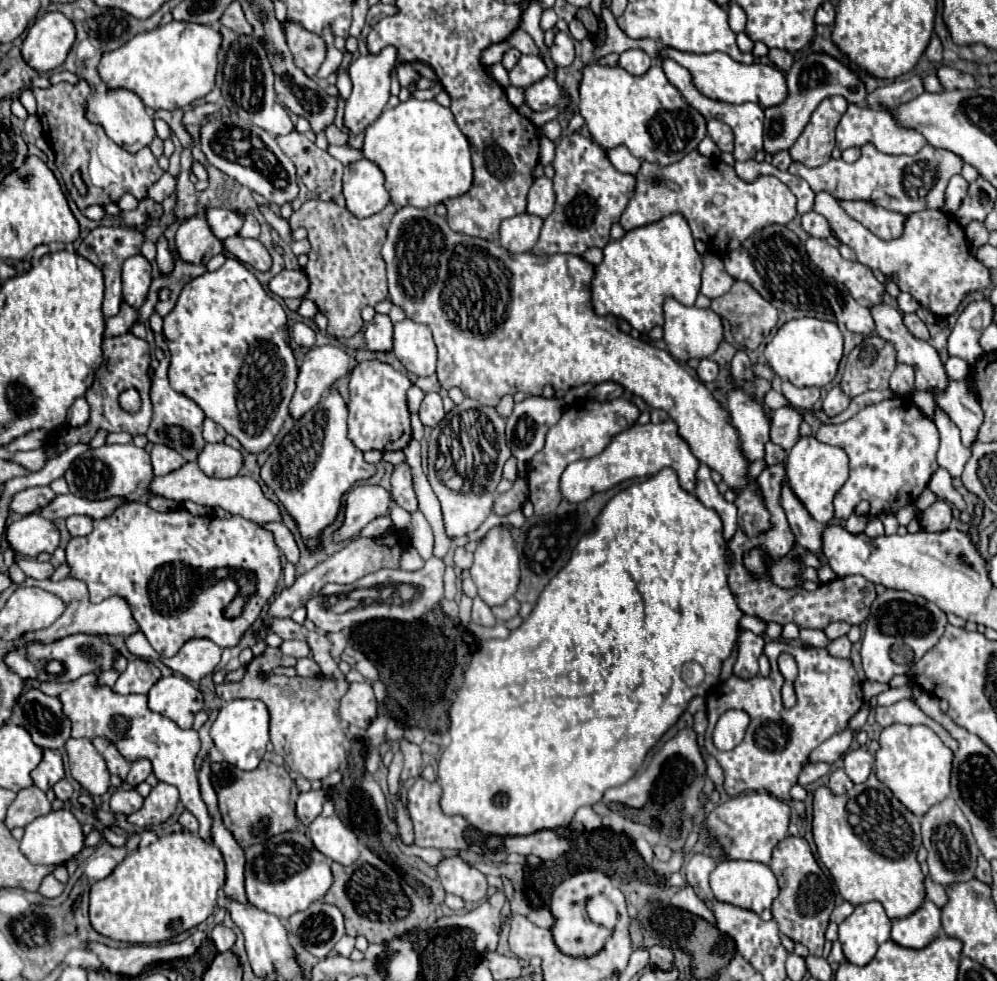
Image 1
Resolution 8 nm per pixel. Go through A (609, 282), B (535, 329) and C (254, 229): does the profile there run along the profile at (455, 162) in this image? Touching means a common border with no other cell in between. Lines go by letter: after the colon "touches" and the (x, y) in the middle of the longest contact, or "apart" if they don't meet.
A: apart
B: touches (416, 207)
C: apart

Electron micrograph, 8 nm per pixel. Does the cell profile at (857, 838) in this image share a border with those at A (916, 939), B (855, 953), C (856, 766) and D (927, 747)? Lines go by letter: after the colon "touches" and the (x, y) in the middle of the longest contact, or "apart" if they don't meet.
A: touches (910, 914)
B: touches (880, 904)
C: touches (866, 781)
D: touches (895, 796)

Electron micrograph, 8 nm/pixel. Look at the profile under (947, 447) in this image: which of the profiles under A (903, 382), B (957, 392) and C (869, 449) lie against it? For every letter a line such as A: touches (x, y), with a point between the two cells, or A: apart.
A: apart
B: touches (954, 424)
C: touches (939, 441)

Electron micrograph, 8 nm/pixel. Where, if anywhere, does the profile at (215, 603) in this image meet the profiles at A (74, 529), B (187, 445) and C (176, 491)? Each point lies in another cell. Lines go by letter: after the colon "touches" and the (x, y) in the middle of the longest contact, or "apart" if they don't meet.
A: touches (86, 534)
B: apart
C: touches (247, 519)

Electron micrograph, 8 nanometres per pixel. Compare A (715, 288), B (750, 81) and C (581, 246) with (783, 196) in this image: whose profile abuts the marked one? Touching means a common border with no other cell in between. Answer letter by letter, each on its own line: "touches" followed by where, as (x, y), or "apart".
A: touches (715, 255)
B: apart
C: touches (628, 199)

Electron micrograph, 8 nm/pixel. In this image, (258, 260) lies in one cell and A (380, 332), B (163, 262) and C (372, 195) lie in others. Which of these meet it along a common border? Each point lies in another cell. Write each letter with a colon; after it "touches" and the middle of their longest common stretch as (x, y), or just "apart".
A: apart
B: apart
C: apart

